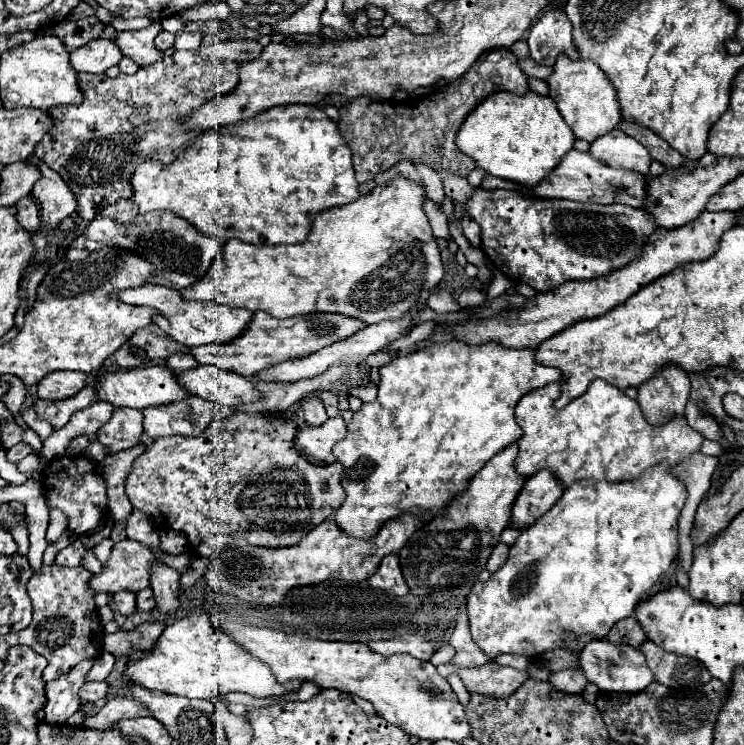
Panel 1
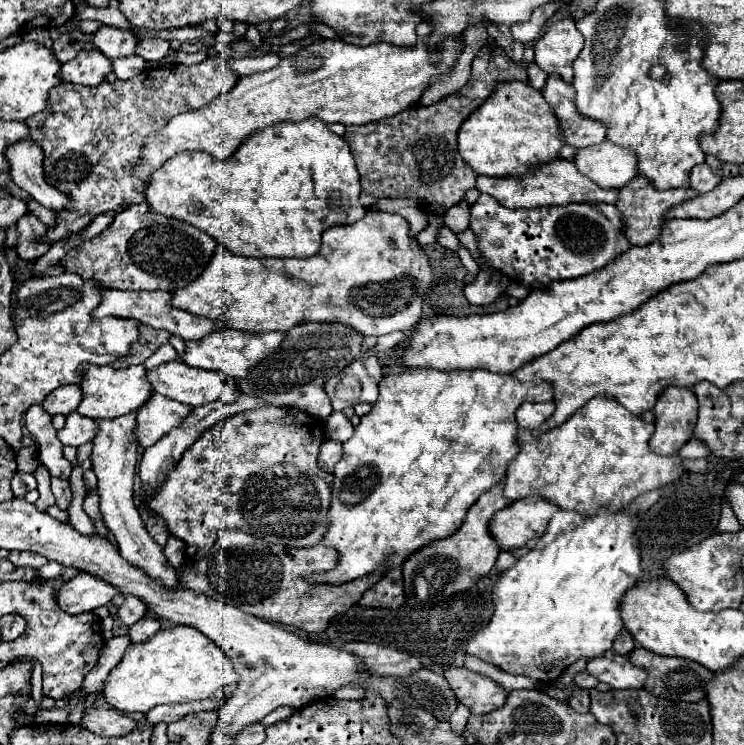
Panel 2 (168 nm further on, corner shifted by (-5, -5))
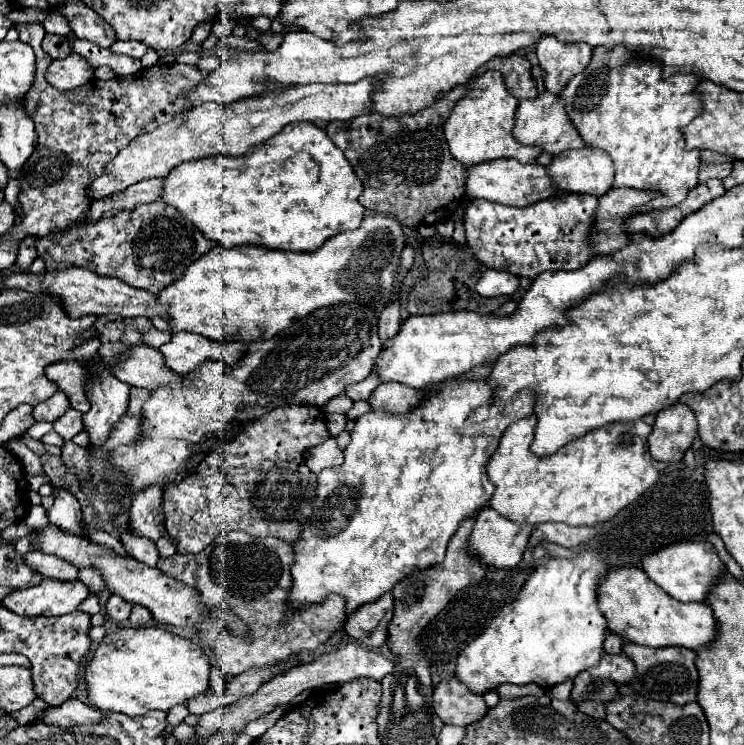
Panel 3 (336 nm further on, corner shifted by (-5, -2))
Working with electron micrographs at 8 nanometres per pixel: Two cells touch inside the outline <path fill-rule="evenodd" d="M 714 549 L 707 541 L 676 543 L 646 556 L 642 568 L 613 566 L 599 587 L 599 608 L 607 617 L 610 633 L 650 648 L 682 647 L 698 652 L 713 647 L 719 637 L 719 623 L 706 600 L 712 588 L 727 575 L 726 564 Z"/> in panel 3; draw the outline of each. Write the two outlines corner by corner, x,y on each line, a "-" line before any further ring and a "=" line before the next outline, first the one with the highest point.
691,541
671,544
642,560
642,568
651,580
658,584
666,594
680,602
706,603
712,588
727,575
726,564
707,541
=
613,566
600,584
599,608
607,617
610,633
641,646
682,647
698,652
713,647
719,637
719,623
711,606
676,600
655,584
643,568

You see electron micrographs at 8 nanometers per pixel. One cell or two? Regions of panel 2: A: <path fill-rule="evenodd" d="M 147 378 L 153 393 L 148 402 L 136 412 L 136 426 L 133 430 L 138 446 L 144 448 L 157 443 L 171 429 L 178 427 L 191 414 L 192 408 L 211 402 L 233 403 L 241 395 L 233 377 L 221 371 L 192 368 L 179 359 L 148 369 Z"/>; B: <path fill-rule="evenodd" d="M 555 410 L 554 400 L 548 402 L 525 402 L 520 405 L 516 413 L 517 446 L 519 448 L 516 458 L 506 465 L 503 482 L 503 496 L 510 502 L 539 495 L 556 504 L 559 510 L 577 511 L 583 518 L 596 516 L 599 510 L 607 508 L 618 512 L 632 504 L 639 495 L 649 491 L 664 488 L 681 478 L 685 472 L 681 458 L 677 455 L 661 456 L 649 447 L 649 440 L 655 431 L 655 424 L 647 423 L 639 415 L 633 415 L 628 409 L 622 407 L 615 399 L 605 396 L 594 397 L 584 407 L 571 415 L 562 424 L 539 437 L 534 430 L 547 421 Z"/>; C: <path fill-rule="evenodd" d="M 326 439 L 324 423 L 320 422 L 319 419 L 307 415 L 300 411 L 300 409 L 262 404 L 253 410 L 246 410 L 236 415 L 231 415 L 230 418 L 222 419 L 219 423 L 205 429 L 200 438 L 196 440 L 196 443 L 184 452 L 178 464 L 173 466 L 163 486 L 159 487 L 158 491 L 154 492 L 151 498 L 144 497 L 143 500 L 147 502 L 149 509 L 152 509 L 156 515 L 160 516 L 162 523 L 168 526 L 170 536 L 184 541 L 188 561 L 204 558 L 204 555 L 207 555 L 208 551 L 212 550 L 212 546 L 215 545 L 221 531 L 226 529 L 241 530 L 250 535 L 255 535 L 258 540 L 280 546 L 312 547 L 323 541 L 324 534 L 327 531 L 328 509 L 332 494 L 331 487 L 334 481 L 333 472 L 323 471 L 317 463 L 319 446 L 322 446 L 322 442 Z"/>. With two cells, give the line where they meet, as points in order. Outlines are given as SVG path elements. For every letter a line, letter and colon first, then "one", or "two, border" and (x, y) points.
A: two, border (153, 392), (159, 392), (177, 402), (193, 407)
B: one
C: one

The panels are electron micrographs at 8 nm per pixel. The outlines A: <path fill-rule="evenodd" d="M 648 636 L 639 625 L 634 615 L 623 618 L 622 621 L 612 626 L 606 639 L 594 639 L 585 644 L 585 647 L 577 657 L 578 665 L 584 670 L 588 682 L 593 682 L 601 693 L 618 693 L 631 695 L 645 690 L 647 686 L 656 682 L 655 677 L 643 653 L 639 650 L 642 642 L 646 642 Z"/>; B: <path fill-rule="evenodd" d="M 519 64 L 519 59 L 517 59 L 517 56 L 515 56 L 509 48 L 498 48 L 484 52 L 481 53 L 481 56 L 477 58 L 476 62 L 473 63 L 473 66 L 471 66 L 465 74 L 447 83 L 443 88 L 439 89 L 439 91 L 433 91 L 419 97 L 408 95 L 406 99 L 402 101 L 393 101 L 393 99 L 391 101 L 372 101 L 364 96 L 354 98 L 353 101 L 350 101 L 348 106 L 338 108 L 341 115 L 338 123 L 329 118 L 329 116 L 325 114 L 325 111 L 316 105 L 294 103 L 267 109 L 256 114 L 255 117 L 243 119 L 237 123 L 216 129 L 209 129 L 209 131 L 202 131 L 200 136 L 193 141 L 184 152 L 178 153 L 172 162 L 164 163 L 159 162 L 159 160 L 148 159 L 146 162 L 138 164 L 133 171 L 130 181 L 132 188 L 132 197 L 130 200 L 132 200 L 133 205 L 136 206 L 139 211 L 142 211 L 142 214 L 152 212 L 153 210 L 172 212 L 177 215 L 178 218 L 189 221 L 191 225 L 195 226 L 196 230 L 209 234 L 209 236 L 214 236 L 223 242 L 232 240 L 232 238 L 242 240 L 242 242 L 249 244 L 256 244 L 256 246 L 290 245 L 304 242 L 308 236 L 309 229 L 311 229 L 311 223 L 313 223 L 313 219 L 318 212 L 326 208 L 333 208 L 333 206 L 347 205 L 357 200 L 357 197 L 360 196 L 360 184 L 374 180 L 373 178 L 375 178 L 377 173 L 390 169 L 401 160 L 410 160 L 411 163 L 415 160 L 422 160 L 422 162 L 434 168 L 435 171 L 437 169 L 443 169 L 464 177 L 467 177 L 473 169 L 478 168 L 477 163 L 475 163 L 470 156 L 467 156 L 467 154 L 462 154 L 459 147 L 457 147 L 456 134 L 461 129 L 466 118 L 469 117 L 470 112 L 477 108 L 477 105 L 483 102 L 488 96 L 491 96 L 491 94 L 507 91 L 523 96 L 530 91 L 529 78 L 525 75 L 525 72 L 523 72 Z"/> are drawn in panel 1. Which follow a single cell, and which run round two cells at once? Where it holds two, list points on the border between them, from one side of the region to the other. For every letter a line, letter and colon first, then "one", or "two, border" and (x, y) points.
A: two, border (606, 639), (613, 643), (623, 643), (638, 647)
B: two, border (338, 123), (338, 130), (350, 150), (355, 179), (359, 185)

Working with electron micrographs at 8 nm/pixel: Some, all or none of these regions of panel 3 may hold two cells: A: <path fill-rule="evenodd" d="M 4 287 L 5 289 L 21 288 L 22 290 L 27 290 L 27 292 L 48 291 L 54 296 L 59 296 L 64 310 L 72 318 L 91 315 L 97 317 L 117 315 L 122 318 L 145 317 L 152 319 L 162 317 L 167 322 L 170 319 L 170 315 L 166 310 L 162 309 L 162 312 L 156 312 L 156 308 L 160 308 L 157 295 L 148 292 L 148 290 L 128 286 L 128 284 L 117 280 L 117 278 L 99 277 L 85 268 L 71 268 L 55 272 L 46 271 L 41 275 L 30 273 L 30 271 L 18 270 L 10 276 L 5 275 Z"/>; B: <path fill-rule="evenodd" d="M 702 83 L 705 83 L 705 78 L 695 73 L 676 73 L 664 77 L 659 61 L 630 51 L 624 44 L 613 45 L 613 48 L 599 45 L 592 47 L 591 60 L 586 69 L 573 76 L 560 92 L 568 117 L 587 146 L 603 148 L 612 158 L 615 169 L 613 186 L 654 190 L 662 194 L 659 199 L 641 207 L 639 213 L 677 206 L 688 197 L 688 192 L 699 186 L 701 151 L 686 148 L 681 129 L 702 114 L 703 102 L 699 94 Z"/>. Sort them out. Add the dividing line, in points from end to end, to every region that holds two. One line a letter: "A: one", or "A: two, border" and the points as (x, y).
A: one
B: one

